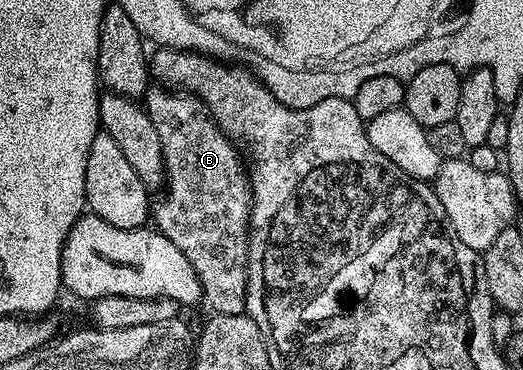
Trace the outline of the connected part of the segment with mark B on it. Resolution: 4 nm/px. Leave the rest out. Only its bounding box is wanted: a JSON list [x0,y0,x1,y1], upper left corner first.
[142,86,252,315]

